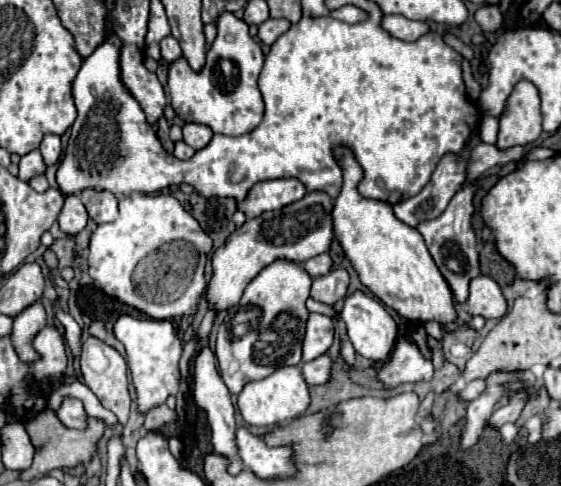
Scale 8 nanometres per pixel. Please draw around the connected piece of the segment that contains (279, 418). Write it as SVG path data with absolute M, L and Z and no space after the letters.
M278 368L274 374L270 374L264 380L250 382L244 386L242 394L238 396L238 410L242 418L252 426L276 426L290 422L306 412L310 404L308 384L304 382L298 368Z

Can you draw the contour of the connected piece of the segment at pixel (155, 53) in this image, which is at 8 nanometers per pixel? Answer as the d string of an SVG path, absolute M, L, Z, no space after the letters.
M156 2L156 8L150 10L148 18L148 34L146 34L146 46L150 48L150 56L154 60L160 60L160 40L170 34L170 24L166 20L164 10L160 10L160 2Z

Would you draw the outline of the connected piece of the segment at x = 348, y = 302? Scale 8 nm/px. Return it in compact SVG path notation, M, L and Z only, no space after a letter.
M356 290L354 294L350 294L346 300L344 300L344 308L342 308L342 320L346 322L346 330L348 330L348 338L354 346L354 350L364 356L364 358L370 358L374 362L386 362L396 346L396 338L398 338L398 326L394 322L394 318L386 312L386 308L366 296L364 292Z

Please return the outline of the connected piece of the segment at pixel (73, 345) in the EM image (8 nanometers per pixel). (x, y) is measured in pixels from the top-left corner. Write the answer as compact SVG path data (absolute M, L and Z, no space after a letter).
M62 310L56 312L56 318L62 322L62 326L66 330L66 342L68 342L68 348L70 348L72 356L80 358L80 352L82 352L82 330L80 330L78 322L68 312L62 312Z

